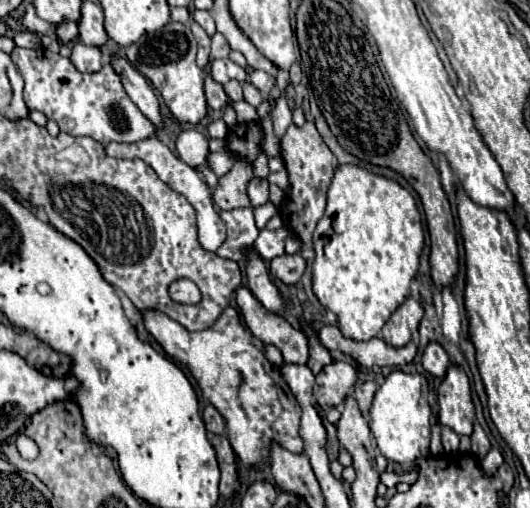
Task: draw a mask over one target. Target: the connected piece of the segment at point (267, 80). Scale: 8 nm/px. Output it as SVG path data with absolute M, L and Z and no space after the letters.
M252 71L250 75L248 75L248 81L260 91L260 93L270 93L270 89L274 87L274 77L272 75L268 75L268 73L264 73L264 71Z

